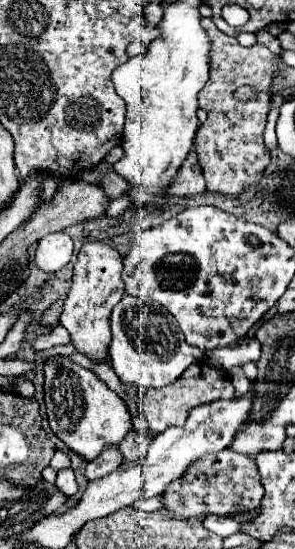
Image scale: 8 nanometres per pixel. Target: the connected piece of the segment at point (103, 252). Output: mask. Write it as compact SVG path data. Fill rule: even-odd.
M89 241L81 247L77 263L73 267L73 283L63 303L61 325L71 333L73 345L95 361L103 361L107 357L107 349L111 343L111 309L125 295L125 283L121 279L123 261L125 259L117 249L101 241Z

